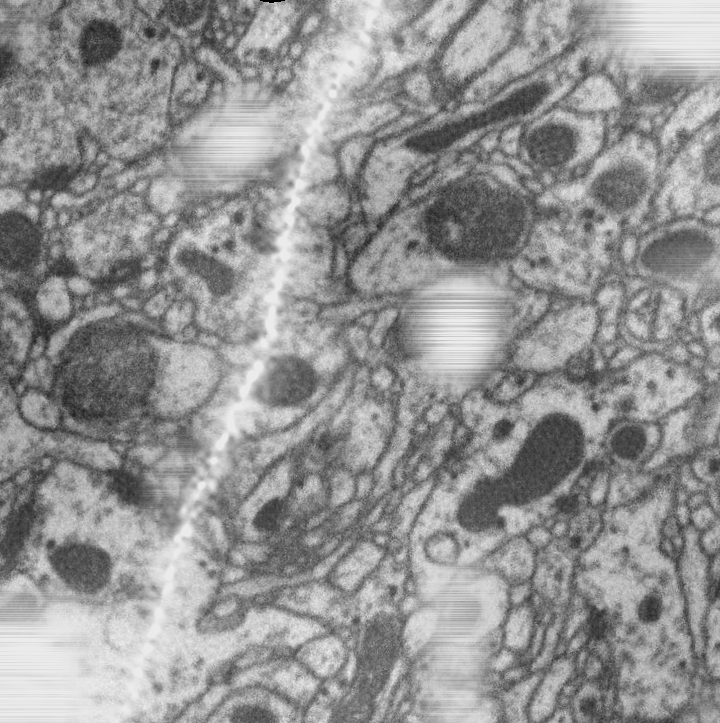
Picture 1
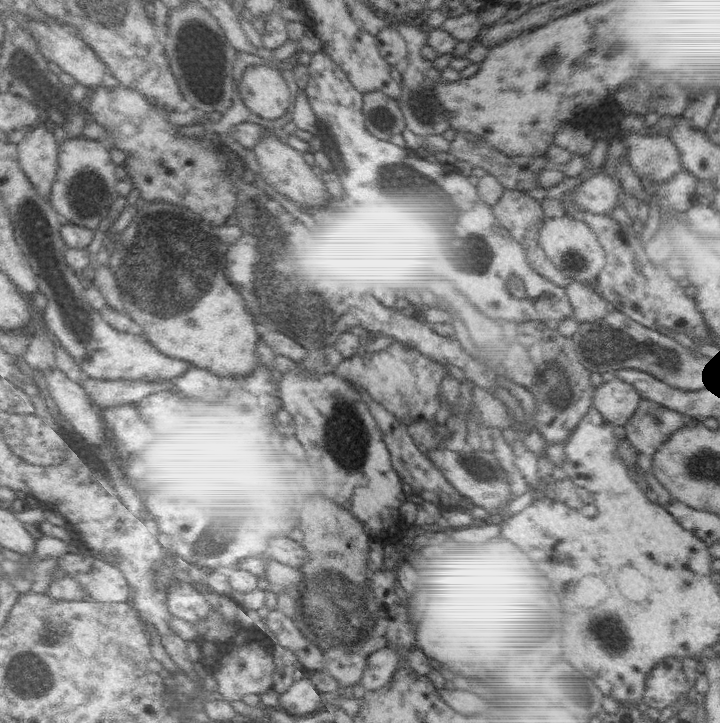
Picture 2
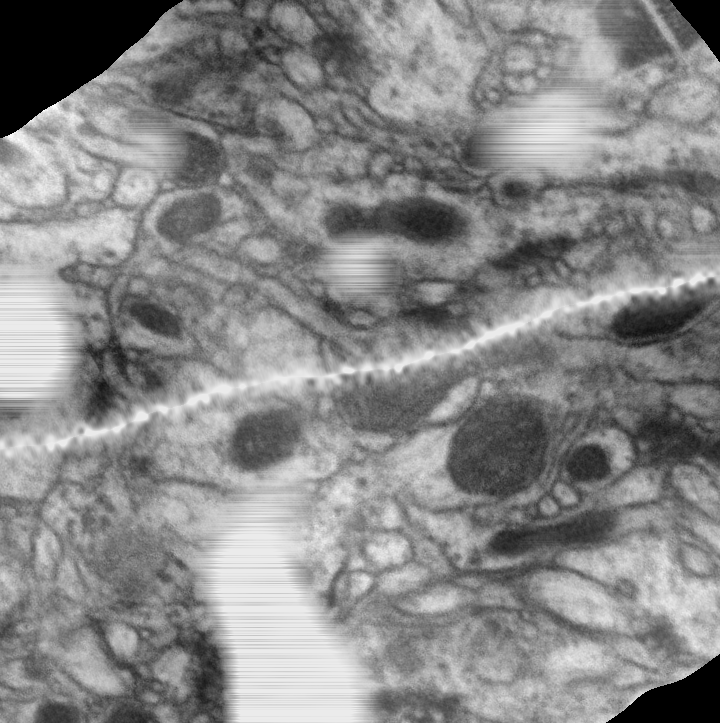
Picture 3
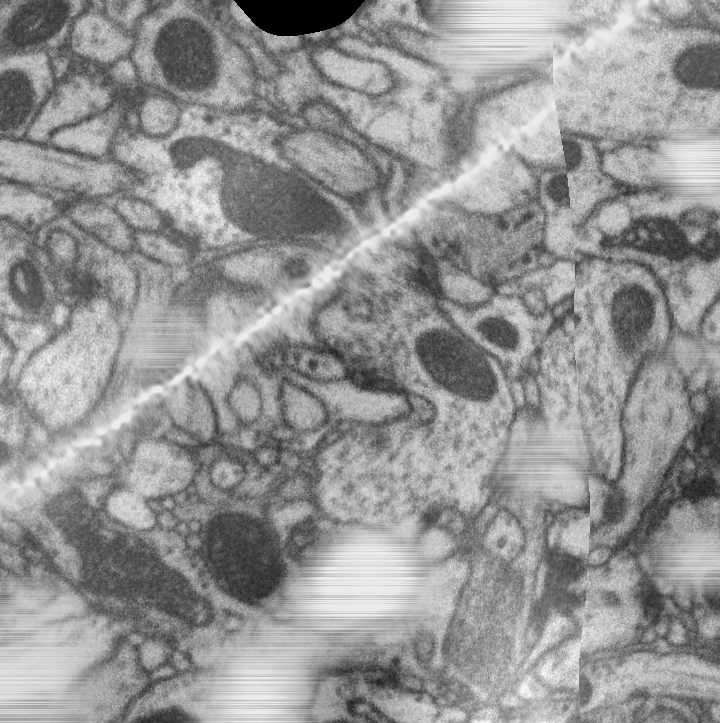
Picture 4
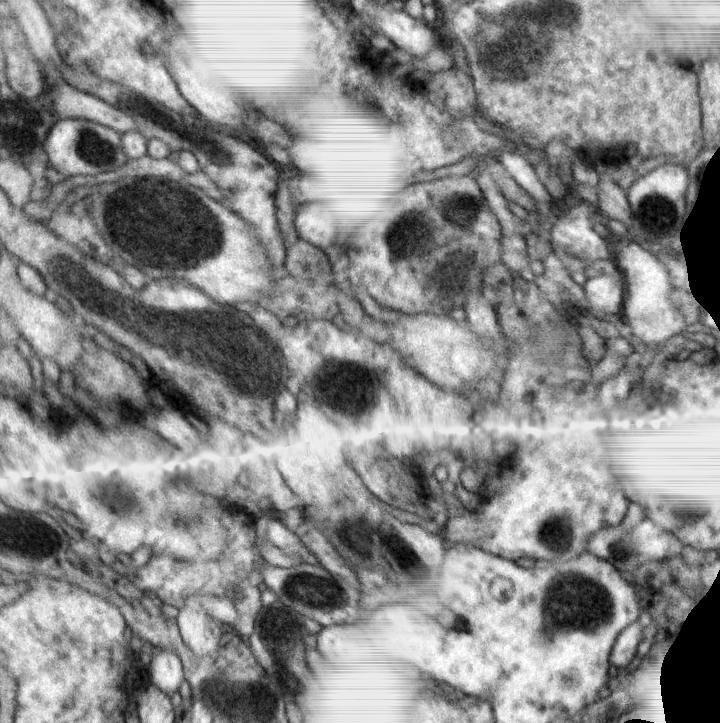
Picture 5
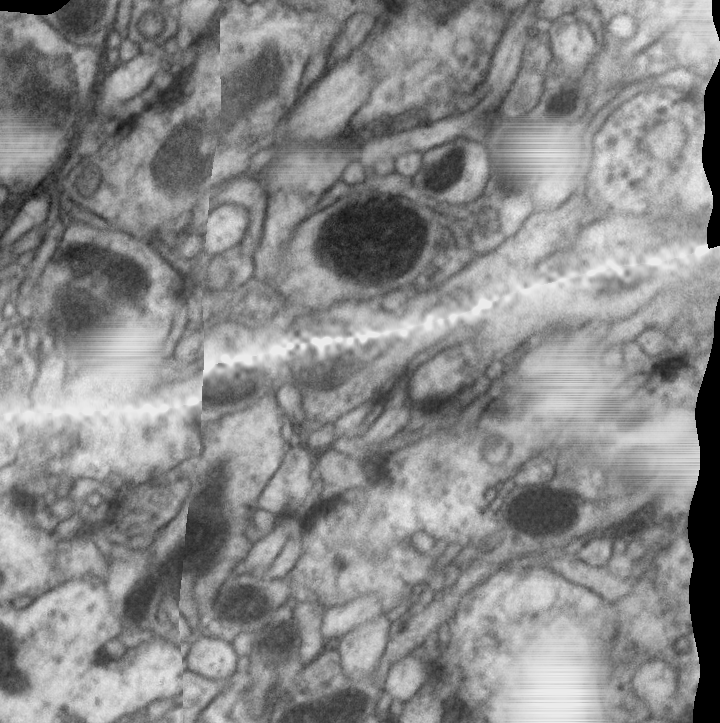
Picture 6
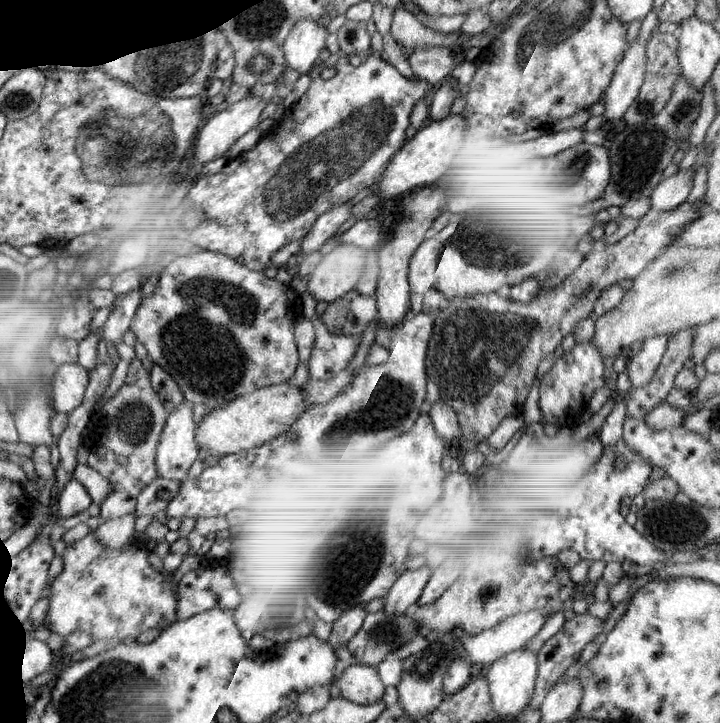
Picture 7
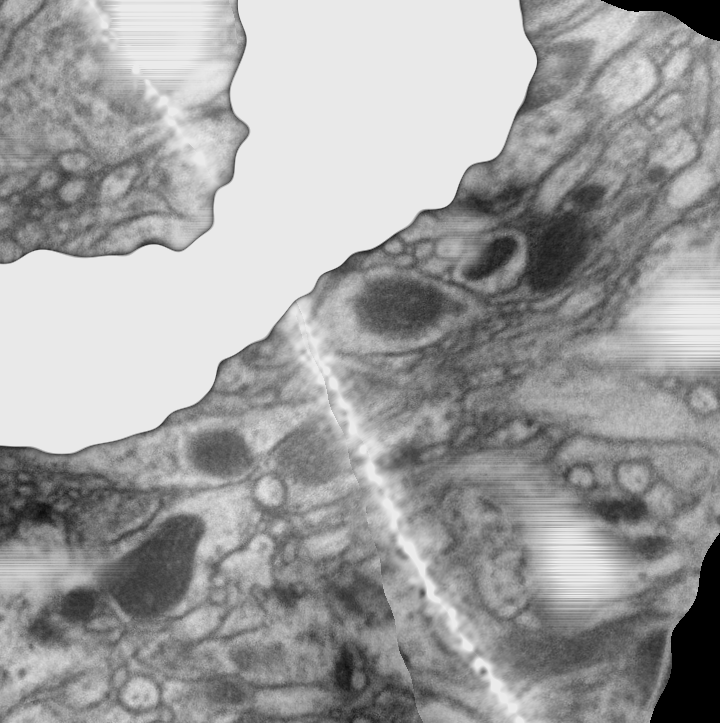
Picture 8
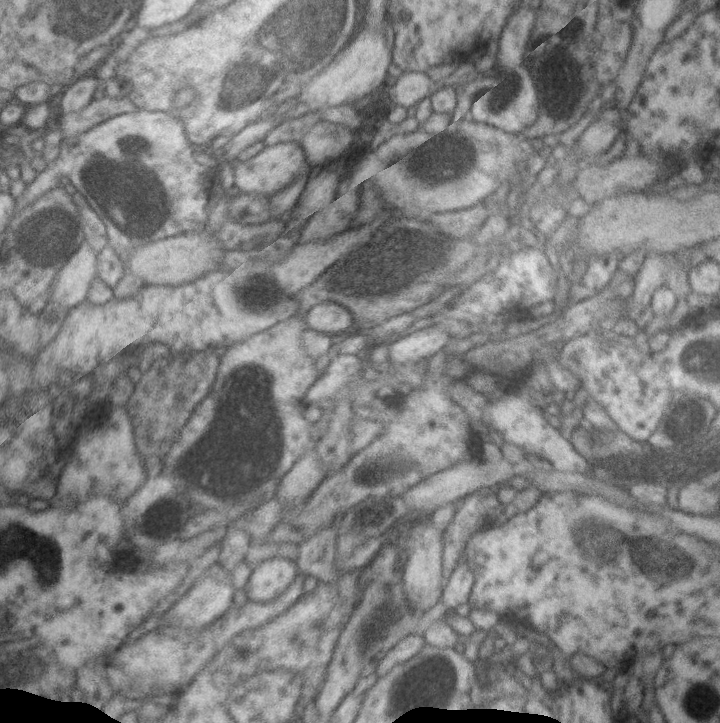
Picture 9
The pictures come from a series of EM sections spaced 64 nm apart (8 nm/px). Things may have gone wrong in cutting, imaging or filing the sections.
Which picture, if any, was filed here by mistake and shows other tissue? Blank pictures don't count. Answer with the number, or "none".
4

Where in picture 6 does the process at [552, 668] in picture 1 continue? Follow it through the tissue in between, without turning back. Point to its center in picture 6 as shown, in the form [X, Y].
[421, 715]

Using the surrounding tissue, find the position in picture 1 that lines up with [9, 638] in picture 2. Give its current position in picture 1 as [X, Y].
[139, 26]

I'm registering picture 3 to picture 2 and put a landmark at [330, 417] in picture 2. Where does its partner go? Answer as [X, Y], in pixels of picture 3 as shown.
[279, 449]

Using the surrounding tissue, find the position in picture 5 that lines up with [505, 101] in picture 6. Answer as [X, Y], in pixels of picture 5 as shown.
[42, 81]

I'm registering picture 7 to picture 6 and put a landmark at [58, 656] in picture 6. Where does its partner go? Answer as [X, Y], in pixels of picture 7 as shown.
[191, 684]

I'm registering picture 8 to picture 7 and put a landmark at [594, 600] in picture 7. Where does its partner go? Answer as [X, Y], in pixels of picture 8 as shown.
[360, 713]

